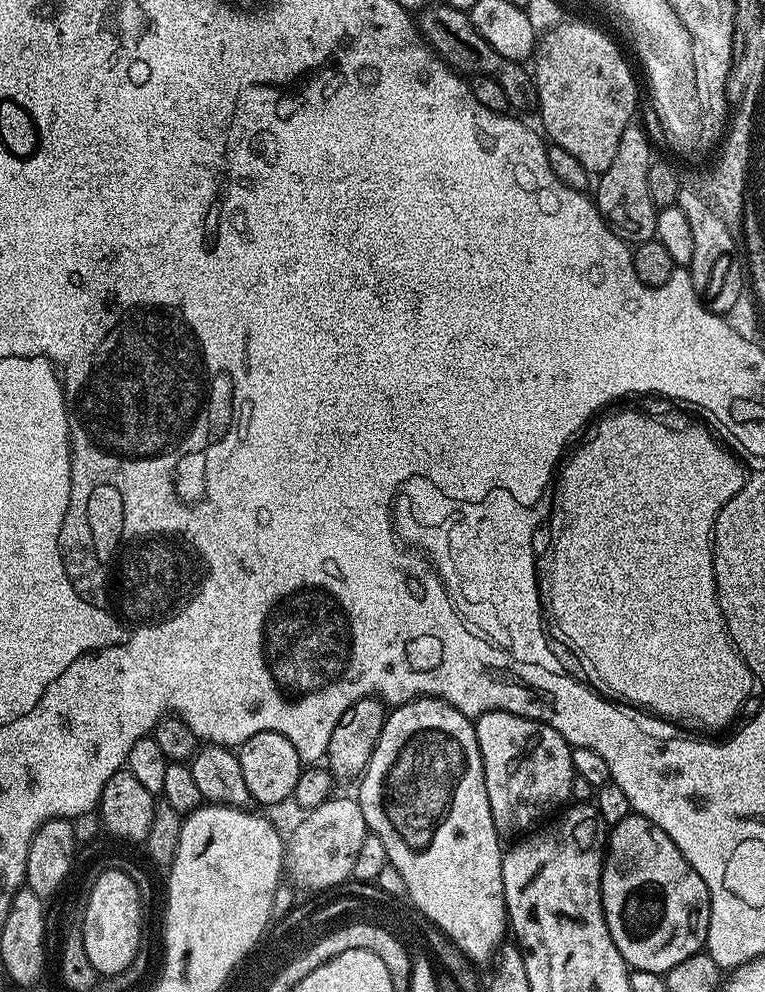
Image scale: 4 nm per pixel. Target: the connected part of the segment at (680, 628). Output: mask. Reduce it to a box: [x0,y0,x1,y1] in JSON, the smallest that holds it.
[536,398,748,718]

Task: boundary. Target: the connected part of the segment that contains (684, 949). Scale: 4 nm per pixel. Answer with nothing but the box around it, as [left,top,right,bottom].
[600,814,710,974]

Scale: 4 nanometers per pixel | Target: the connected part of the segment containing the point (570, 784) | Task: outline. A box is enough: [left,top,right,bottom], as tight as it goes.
[474,710,578,838]

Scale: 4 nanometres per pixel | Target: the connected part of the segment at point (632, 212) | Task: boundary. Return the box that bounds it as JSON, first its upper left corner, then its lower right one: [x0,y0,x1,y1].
[594,122,656,246]

